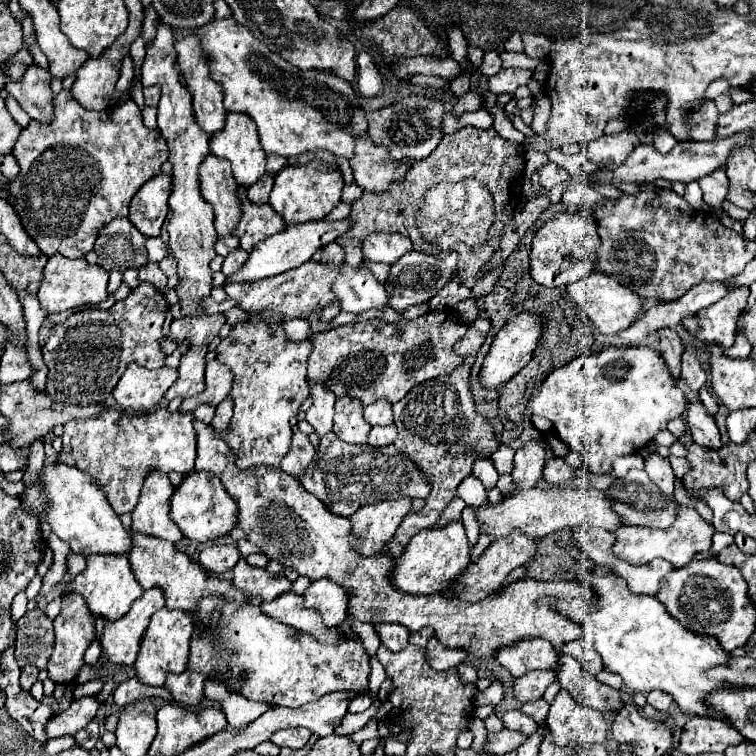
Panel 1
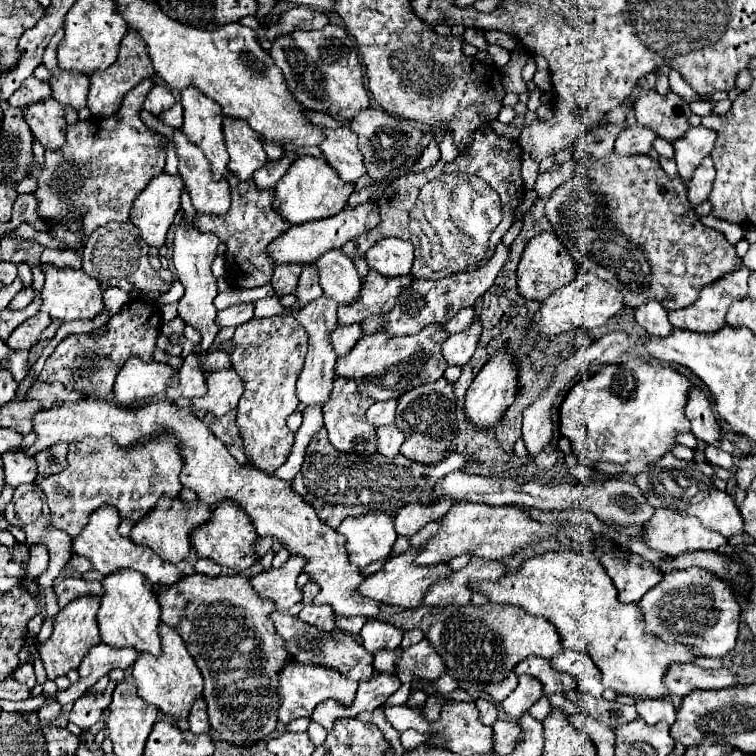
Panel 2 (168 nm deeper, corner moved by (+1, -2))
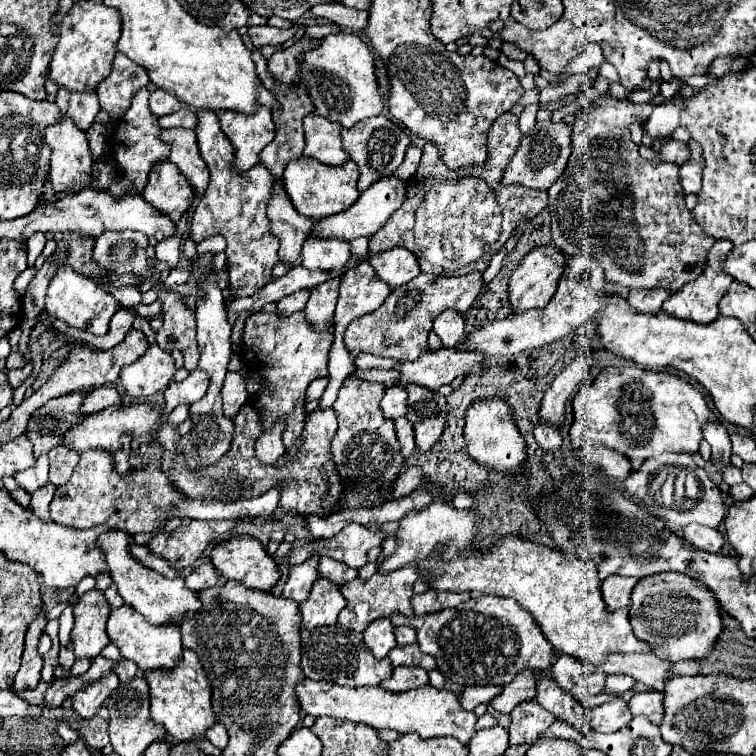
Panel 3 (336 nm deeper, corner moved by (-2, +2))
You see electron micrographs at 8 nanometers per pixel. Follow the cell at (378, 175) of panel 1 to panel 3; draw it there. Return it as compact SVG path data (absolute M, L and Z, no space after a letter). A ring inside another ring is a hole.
M310 112L304 116L304 136L306 148L304 156L312 156L328 166L342 166L350 160L348 152L342 146L342 124L332 122L330 118Z

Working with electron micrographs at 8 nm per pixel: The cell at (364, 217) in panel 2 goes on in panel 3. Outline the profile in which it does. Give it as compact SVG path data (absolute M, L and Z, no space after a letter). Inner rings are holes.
M388 176L386 180L378 180L378 184L372 184L366 192L362 192L360 198L356 200L356 204L350 206L346 212L318 220L312 232L316 238L338 238L338 240L346 240L346 242L350 242L358 236L372 236L400 208L404 194L406 194L406 184L402 180L398 180L396 176Z

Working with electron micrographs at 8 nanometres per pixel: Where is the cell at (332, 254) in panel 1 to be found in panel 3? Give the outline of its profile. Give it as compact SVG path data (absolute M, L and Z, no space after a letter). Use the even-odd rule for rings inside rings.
M308 288L308 290L298 290L298 292L282 298L282 300L278 302L278 310L276 310L276 312L278 312L280 316L288 316L288 314L294 314L294 312L298 312L298 310L304 310L304 306L306 306L306 302L308 302L308 298L310 298L310 292L312 292L312 288Z

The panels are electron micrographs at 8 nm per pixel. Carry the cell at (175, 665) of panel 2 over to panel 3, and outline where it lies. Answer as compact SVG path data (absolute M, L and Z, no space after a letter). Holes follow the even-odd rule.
M184 648L182 660L174 668L164 670L146 670L144 680L150 688L150 716L154 722L160 722L176 742L184 742L196 736L204 736L206 730L216 724L216 716L210 704L210 682L204 674L202 662L194 650Z

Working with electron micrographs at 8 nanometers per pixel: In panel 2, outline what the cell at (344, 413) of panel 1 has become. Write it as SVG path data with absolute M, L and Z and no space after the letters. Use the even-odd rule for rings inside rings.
M335 376L331 400L327 406L323 406L325 428L329 430L329 440L331 440L331 446L335 450L347 452L347 454L375 454L377 452L375 428L365 418L365 412L373 402L375 400L371 400L369 396L361 396L357 392L355 380L345 380L345 378Z

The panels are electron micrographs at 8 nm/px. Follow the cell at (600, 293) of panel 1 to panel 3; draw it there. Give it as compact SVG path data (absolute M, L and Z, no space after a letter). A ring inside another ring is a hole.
M574 256L574 258L568 258L566 262L568 266L558 284L558 292L552 296L552 300L544 308L532 308L522 314L510 314L504 320L490 322L482 326L480 330L476 330L474 334L470 334L458 346L458 350L480 350L480 352L488 352L494 356L534 350L534 348L540 348L554 340L564 338L566 334L578 330L588 320L592 320L602 310L602 306L606 306L606 298L610 296L608 290L602 290L606 288L604 272L582 272L580 268L584 268L584 264L588 262L584 256ZM582 302L588 302L588 304L582 304Z

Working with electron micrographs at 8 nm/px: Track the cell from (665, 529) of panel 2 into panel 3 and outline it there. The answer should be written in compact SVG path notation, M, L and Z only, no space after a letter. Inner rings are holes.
M688 524L684 528L684 540L698 548L698 550L706 550L706 552L718 552L724 546L724 536L718 528L710 528L710 526L702 526L702 524Z

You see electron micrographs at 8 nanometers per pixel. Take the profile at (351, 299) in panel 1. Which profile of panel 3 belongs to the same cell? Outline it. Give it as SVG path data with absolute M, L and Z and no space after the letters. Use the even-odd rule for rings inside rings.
M308 236L302 248L302 266L308 270L324 270L324 272L346 272L346 264L350 260L350 244L344 240L322 240Z

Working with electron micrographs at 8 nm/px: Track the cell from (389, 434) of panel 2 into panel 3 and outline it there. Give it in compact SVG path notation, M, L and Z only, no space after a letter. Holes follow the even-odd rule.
M402 416L398 420L394 420L394 426L396 426L396 436L398 436L398 442L400 442L400 450L402 450L402 458L408 458L414 450L414 428L412 424Z

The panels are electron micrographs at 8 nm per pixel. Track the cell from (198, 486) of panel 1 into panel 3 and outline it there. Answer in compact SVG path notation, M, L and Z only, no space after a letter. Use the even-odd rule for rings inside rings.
M238 536L216 544L212 564L224 578L258 590L270 590L280 578L278 564L268 556L262 542L252 536Z

